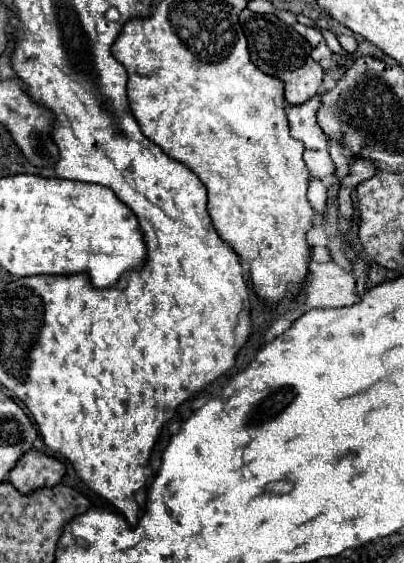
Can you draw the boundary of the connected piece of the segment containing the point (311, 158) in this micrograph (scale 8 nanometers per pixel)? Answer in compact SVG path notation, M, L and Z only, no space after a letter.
M321 93L311 97L309 101L301 105L289 105L287 107L287 119L289 129L295 139L299 139L305 145L303 159L307 163L307 169L313 177L327 177L335 171L335 165L329 157L327 137L317 125L317 109L321 107Z

